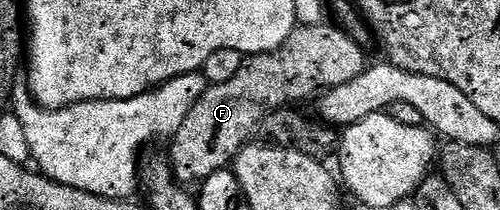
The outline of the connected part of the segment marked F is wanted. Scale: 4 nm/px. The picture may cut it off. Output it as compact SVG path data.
M319 24L316 26L297 25L292 36L284 40L280 48L263 54L251 54L243 57L240 72L232 76L232 80L224 80L224 84L207 85L204 96L196 100L192 112L184 116L184 124L180 124L178 131L172 135L169 143L170 154L168 161L179 183L201 183L212 172L227 169L233 163L242 147L251 141L250 133L261 127L262 119L268 117L274 110L293 107L302 104L305 98L313 99L327 90L336 88L340 84L348 84L348 80L356 80L360 72L364 72L368 65L367 51L353 36L337 25Z

